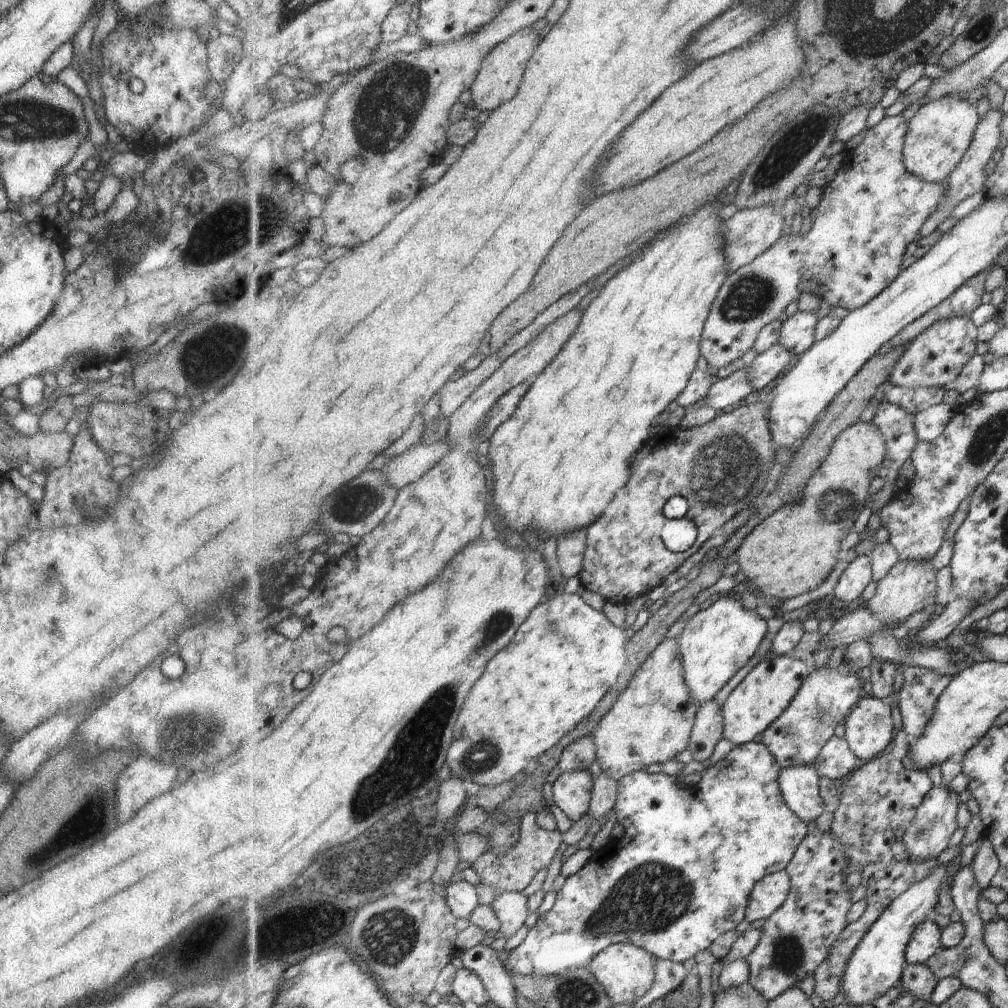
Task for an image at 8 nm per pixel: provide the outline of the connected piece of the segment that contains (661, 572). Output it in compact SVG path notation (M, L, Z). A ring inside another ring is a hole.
M767 402L741 404L704 425L666 428L647 440L643 452L639 452L633 464L633 476L627 488L619 492L619 496L611 502L611 508L607 508L607 512L587 529L587 550L579 576L583 587L599 593L611 603L623 605L643 595L653 596L689 556L699 552L709 538L713 538L729 521L755 504L771 486L776 471L777 448L771 446L774 433L771 432L768 410ZM671 496L682 496L687 500L689 507L685 516L698 526L697 542L682 553L669 550L661 538L662 528L669 521L663 514L663 506Z

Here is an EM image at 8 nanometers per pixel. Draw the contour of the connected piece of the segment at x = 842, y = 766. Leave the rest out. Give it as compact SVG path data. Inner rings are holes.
M836 734L823 747L814 767L820 776L825 776L833 782L844 781L859 764L859 757L847 742Z

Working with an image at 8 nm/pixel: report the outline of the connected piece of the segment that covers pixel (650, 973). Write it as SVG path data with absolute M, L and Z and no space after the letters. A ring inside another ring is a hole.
M615 943L605 948L595 958L588 968L589 972L606 988L613 1004L625 1004L635 1002L636 999L645 996L655 980L655 960L657 957L644 948L631 943Z

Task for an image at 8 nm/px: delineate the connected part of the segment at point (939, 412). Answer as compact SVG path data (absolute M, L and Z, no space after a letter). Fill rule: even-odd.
M943 402L919 411L914 422L919 440L926 443L937 440L946 431L957 410L954 405Z

